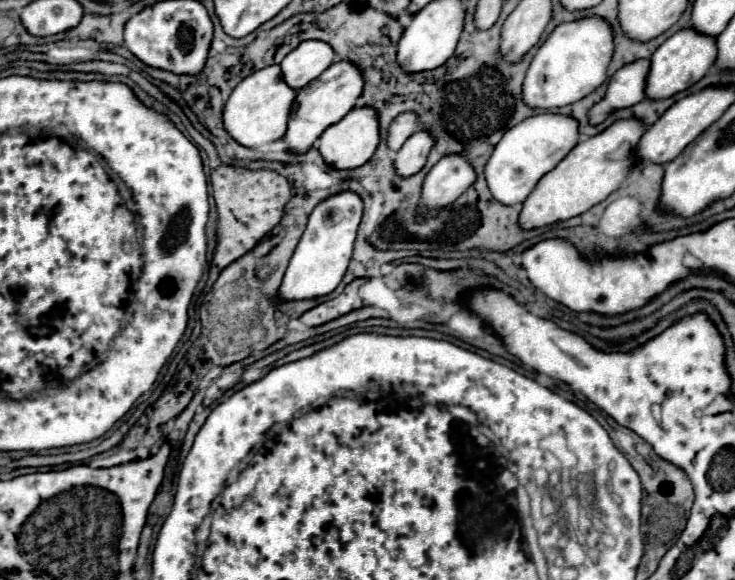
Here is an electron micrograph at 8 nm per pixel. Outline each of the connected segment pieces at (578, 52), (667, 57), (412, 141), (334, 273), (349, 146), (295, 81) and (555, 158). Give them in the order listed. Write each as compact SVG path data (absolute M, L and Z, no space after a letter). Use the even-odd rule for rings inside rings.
M586 17L558 25L530 63L522 85L522 101L532 109L552 109L580 101L606 81L610 53L614 53L614 41L610 29L606 29L606 21Z
M682 29L666 39L650 57L650 71L644 85L644 95L650 101L660 101L674 97L676 93L686 91L694 83L698 83L708 69L714 65L714 41L706 41L706 37L698 37L694 29Z
M414 133L408 137L408 141L400 147L394 159L394 171L398 177L412 177L416 175L430 153L430 147L434 141L430 141L430 133Z
M338 193L330 199L322 201L310 215L308 227L290 259L290 265L284 273L282 285L278 289L280 301L300 301L300 299L316 299L332 293L348 267L352 257L352 245L356 239L356 231L362 217L362 201L356 193Z
M358 107L358 109L352 109L338 123L330 125L320 135L318 151L320 151L322 159L326 161L326 165L330 165L334 169L356 169L374 155L378 141L380 141L380 135L378 135L378 121L374 121L374 109Z
M302 41L280 63L282 79L292 89L306 87L334 63L334 51L322 41Z
M534 115L526 121L518 123L510 133L502 137L502 141L496 145L492 157L484 165L484 177L488 183L488 189L492 197L502 205L518 205L528 195L530 189L546 175L570 149L576 145L578 139L578 123L568 115Z

